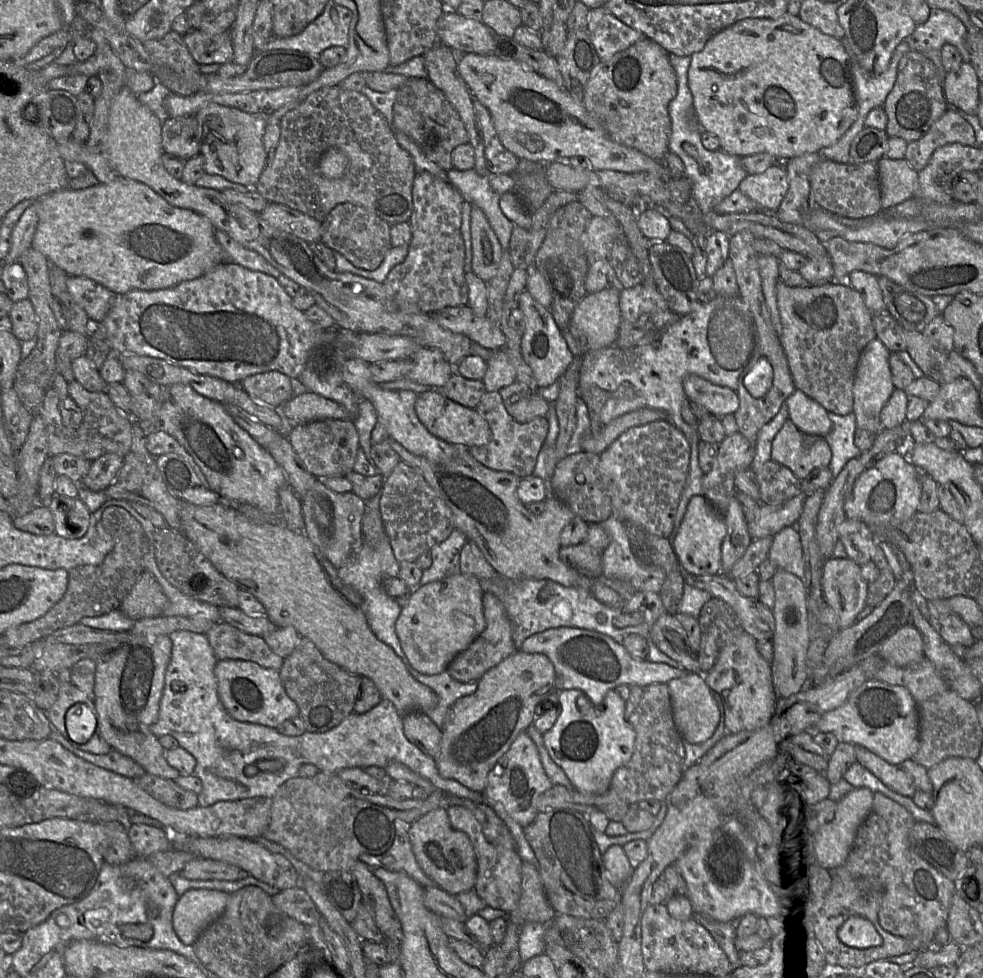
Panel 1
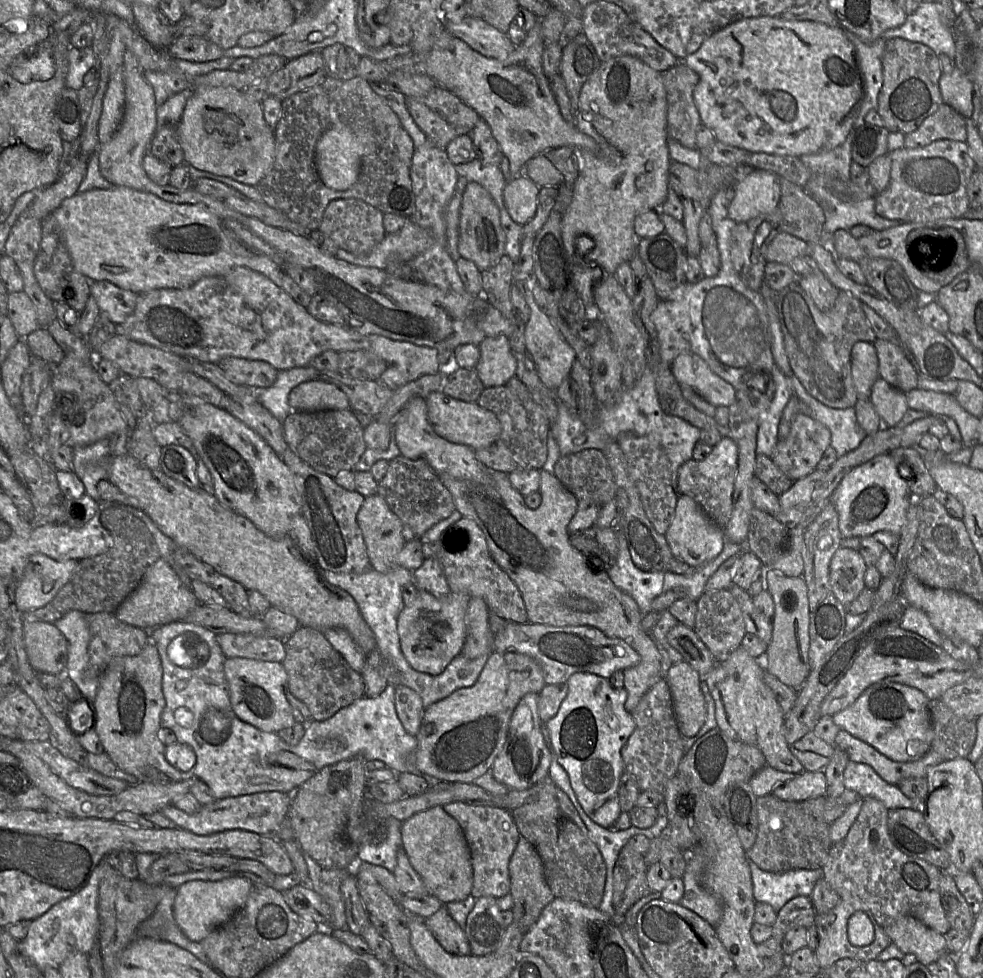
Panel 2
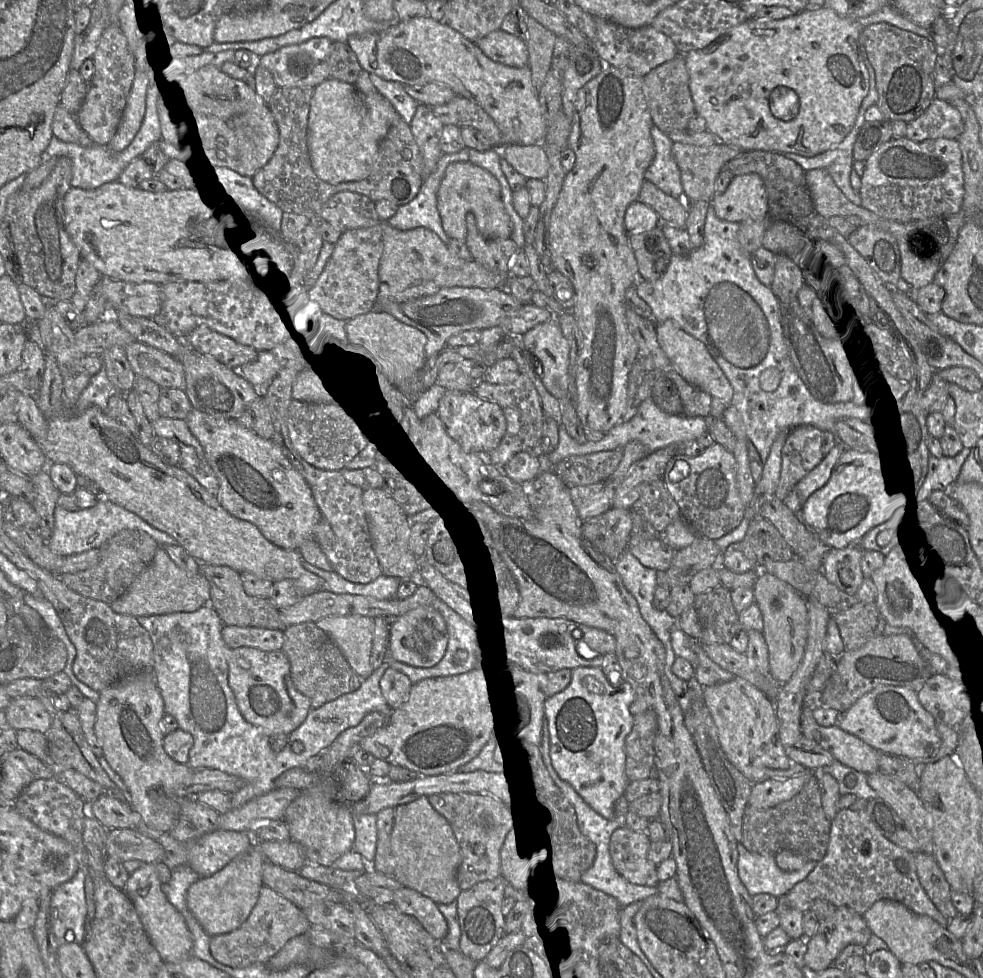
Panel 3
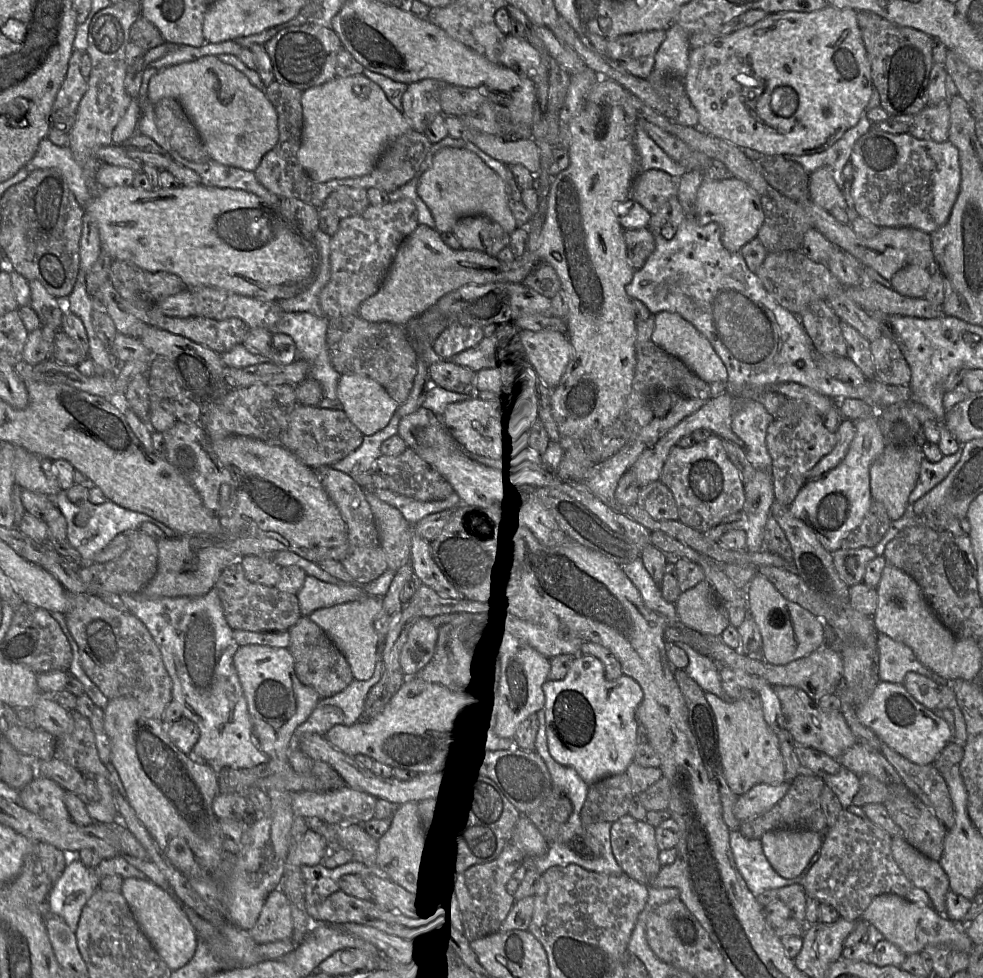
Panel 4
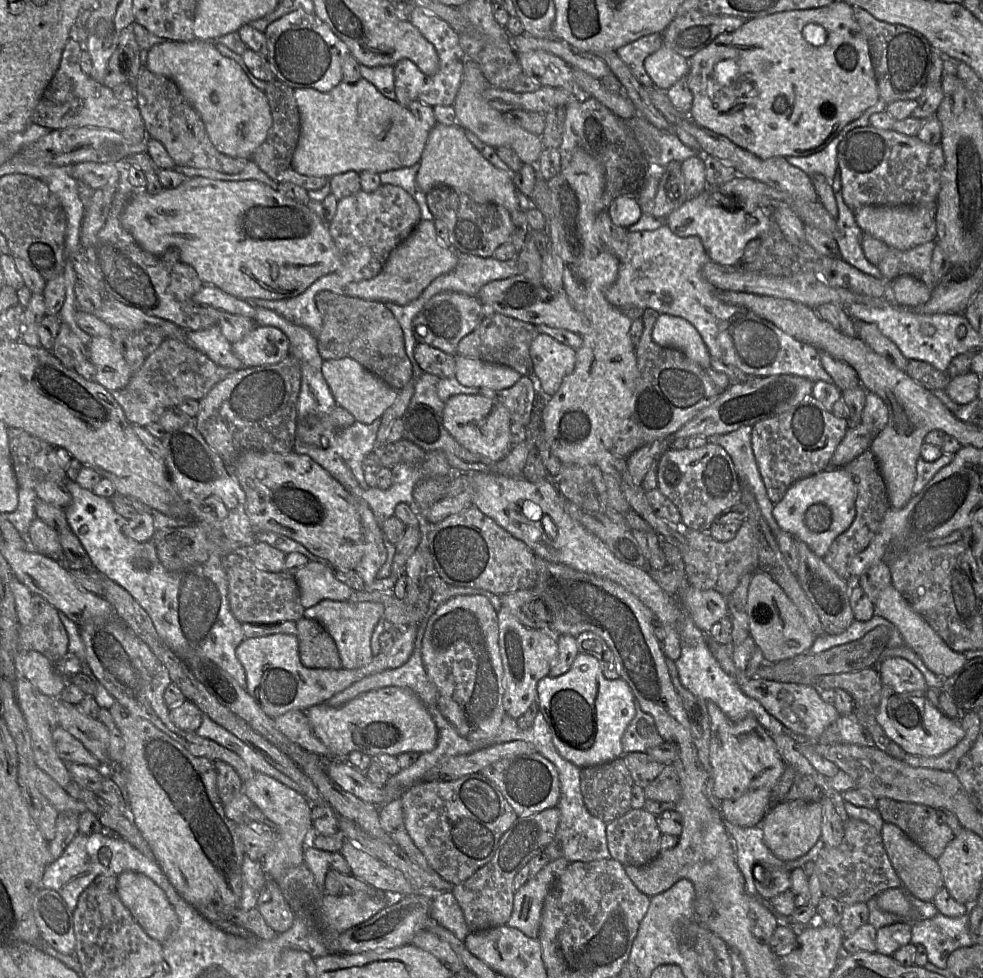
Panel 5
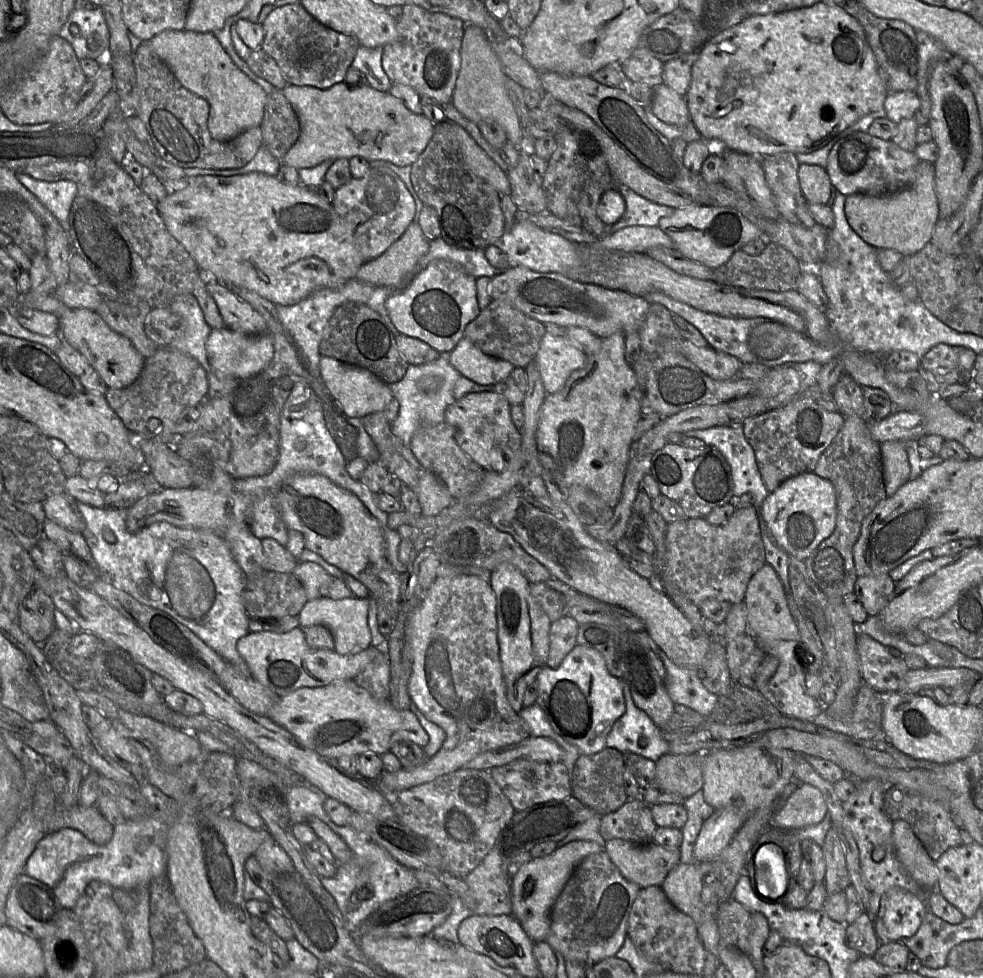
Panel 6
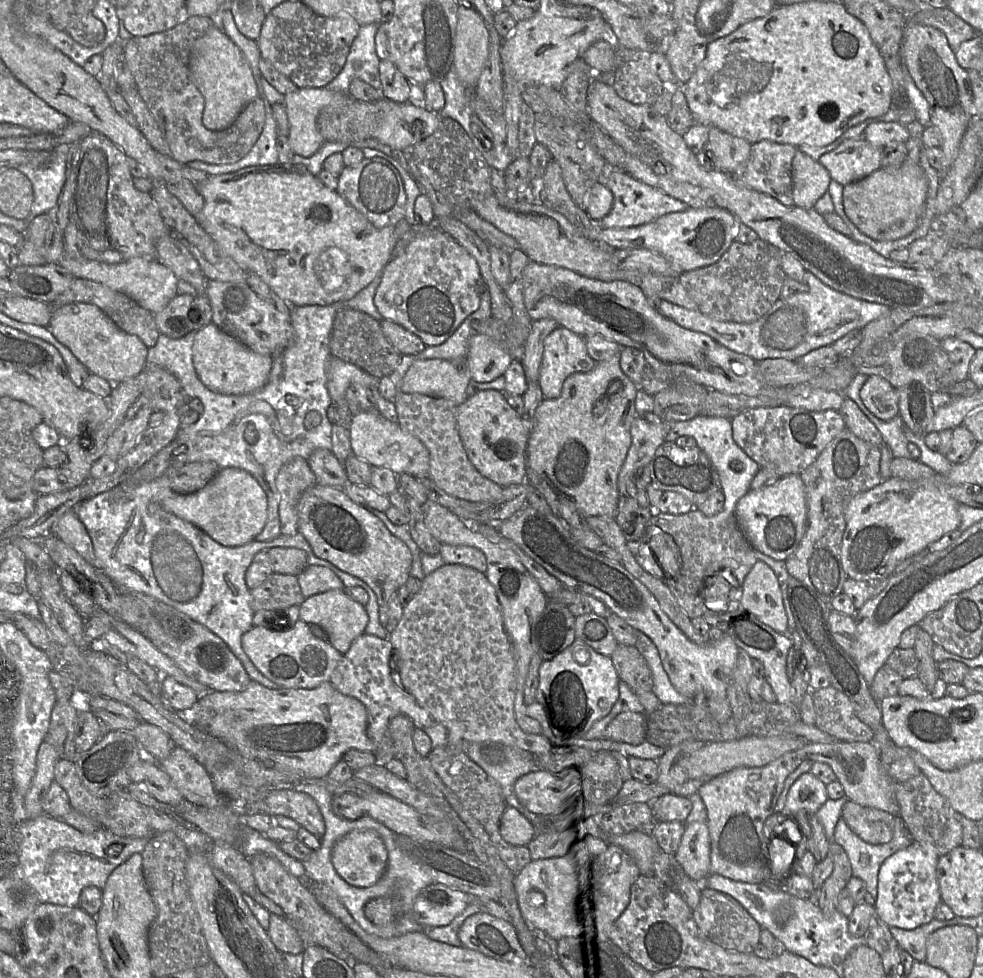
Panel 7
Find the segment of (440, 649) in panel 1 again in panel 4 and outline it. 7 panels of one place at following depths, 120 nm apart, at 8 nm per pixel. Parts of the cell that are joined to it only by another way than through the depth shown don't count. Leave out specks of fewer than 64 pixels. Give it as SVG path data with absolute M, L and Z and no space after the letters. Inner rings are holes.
M420 617L413 621L407 639L399 652L399 661L406 676L415 676L434 656L438 628L431 618Z

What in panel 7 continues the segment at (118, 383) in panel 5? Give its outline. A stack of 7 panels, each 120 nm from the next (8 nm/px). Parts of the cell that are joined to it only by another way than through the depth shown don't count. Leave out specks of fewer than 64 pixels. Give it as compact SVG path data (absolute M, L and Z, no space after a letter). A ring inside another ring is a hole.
M77 302L56 308L49 329L91 373L112 384L133 378L146 368L148 348L141 339L121 330L93 304Z

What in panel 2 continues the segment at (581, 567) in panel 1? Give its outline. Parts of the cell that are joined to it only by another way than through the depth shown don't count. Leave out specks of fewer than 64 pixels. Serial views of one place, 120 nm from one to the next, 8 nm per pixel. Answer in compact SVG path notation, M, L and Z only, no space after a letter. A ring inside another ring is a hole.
M592 526L571 534L570 543L580 550L591 550L595 555L598 555L588 556L589 558L586 559L586 564L593 573L608 572L615 564L618 554L617 536L616 530Z

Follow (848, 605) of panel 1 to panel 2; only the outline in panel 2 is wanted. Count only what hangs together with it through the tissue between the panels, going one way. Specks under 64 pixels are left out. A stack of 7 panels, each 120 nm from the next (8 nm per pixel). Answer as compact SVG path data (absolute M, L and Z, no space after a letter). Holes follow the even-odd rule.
M839 547L829 566L829 582L844 606L853 602L865 587L867 565L858 550Z

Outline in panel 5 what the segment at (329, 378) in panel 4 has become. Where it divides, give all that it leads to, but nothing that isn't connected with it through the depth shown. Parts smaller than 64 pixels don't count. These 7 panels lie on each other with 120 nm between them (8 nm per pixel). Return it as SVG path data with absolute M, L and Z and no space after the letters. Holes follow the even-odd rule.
M257 307L253 320L259 326L272 326L278 328L283 331L289 339L290 354L298 360L301 368L297 419L306 417L310 414L331 412L337 404L322 373L322 363L324 360L321 358L318 351L318 338L307 328L293 324L280 314L265 308Z

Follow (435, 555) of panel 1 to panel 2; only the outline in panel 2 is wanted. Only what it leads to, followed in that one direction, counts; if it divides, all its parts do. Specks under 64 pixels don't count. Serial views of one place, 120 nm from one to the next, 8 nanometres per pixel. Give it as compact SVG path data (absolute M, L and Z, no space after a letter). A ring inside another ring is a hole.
M436 557L425 559L423 564L411 573L412 582L418 591L426 591L437 598L451 592L442 565Z

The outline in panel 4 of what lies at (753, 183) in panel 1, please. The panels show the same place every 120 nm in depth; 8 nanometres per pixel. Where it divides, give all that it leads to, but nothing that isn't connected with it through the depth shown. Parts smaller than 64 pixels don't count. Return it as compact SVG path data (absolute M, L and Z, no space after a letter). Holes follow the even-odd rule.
M708 169L701 172L702 181L696 198L696 218L699 225L714 222L720 225L723 246L730 252L739 252L749 241L757 237L758 231L764 222L764 213L757 192L746 182L730 178L714 180Z

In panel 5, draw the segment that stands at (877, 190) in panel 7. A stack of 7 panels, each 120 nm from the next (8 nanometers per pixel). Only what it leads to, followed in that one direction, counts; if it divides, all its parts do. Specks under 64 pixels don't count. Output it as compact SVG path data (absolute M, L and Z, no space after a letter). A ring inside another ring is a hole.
M937 201L923 206L862 206L854 211L863 233L881 240L889 248L907 250L936 240Z

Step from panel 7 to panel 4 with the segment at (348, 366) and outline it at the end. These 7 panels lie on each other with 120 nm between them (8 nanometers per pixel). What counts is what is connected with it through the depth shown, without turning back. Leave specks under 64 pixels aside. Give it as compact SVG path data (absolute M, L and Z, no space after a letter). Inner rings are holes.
M343 374L337 386L342 410L365 436L384 429L398 403L375 380L360 374Z

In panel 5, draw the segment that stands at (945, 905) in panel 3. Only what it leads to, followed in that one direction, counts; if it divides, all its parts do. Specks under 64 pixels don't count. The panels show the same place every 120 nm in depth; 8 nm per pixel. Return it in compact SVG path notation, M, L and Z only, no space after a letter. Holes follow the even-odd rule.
M885 822L881 834L885 851L903 883L904 890L920 900L932 902L937 892L943 887L941 870L937 861L892 823Z

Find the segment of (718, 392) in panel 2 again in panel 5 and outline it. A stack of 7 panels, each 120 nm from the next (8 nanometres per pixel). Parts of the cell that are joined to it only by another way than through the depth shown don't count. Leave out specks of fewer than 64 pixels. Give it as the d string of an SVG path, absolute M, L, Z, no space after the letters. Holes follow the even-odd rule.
M660 314L654 324L652 337L660 346L682 351L704 370L711 367L712 357L706 344L687 320L669 314Z

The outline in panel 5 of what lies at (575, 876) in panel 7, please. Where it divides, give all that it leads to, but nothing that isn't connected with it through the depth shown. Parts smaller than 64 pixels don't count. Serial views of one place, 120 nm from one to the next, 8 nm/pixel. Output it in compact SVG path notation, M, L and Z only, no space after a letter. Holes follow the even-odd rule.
M565 858L550 861L515 891L513 910L506 925L537 939L545 897L569 864Z

